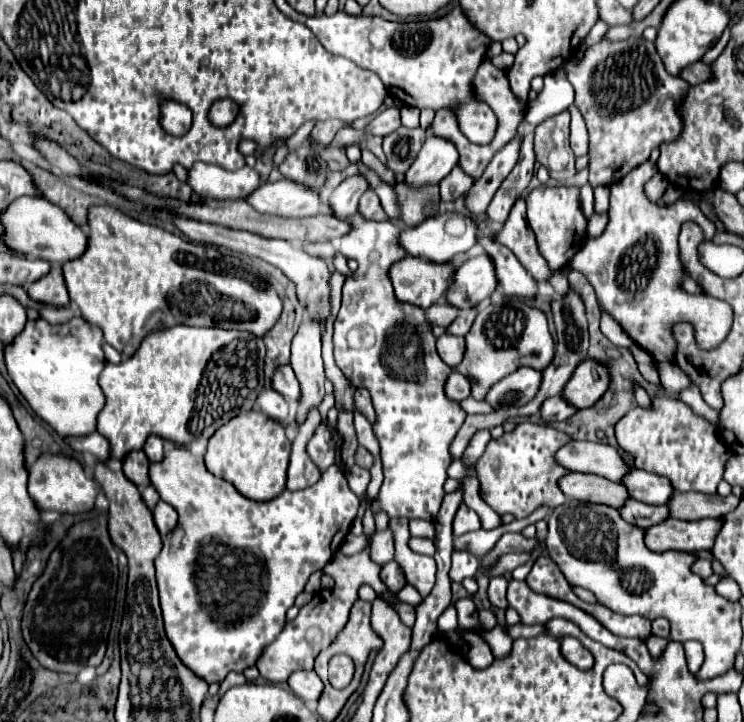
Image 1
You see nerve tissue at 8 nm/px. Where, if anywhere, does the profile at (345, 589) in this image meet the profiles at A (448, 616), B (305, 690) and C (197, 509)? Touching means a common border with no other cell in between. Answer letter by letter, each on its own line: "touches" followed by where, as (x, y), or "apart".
A: apart
B: touches (299, 670)
C: touches (270, 643)

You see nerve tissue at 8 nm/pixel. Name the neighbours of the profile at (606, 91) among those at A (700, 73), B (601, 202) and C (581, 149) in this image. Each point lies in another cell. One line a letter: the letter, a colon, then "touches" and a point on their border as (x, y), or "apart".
A: touches (685, 80)
B: touches (602, 184)
C: touches (585, 126)

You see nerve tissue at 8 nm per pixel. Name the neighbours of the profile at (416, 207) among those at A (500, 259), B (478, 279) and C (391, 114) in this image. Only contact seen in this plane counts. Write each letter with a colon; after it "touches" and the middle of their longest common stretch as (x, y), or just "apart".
A: apart
B: apart
C: apart

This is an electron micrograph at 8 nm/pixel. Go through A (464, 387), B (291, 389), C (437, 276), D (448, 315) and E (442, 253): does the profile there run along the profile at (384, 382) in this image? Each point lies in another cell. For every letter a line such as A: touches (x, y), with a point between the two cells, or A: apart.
A: touches (444, 390)
B: apart
C: touches (394, 290)
D: touches (427, 319)
E: touches (401, 243)

